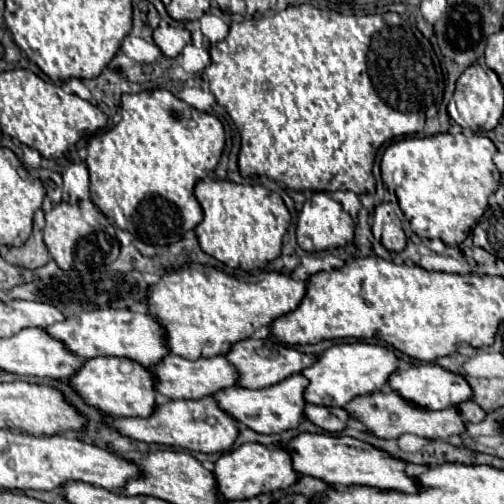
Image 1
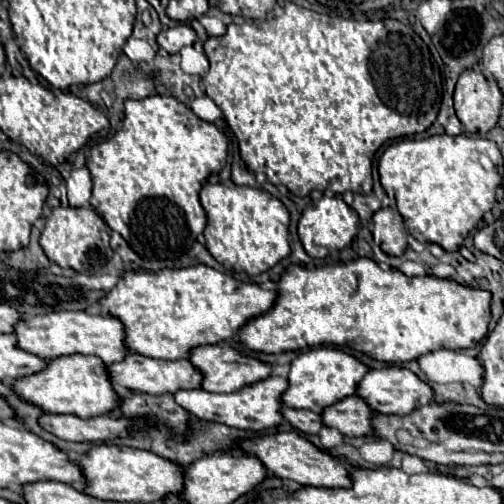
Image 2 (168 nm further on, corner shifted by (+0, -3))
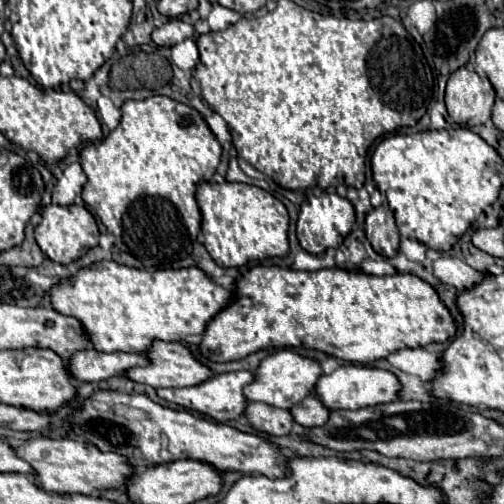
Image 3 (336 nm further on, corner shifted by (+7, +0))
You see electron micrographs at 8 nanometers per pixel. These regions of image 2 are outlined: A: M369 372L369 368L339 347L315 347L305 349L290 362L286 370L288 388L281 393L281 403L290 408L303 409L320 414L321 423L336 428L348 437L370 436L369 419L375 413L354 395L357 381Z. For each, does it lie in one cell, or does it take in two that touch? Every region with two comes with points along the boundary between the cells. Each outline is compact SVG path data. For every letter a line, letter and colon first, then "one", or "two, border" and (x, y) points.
A: two, border (353, 394), (345, 395), (327, 405), (321, 413)

